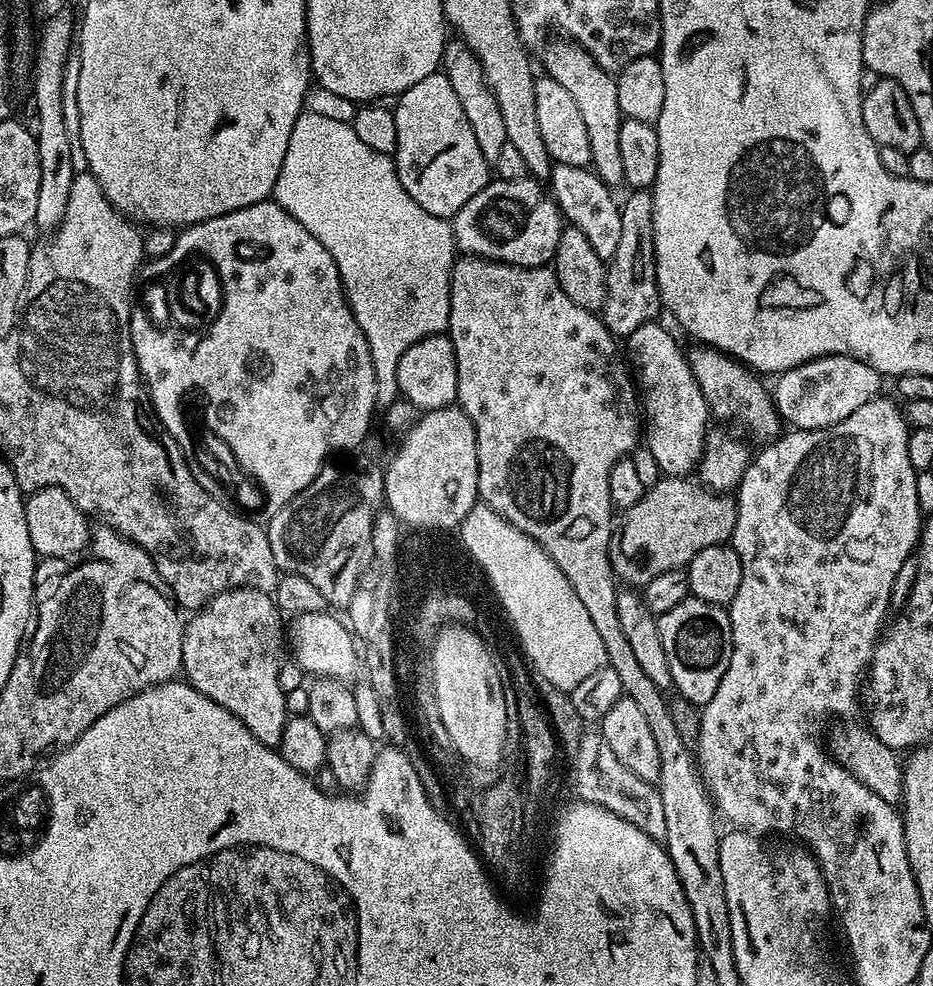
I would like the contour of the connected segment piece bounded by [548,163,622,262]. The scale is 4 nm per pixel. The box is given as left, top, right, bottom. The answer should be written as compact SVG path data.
M557 163L552 167L548 186L554 192L552 198L559 206L561 215L573 227L582 230L582 234L589 239L590 246L597 251L598 257L605 262L612 260L615 251L618 250L619 239L622 235L622 220L619 201L613 197L615 195L611 188L602 182L595 171L587 167Z

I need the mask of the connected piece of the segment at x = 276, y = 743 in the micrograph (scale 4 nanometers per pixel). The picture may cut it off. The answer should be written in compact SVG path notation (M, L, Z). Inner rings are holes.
M227 588L193 616L196 617L185 623L182 638L182 672L188 675L185 676L187 683L206 694L206 698L218 702L218 706L230 710L230 714L234 714L234 718L238 718L258 742L267 748L279 749L289 714L285 692L282 686L278 686L278 670L285 655L283 652L286 652L286 624L284 620L280 621L282 613L276 607L275 599L260 588Z

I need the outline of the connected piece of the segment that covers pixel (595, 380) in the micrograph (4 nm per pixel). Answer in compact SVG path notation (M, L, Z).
M470 255L457 259L452 266L446 335L452 340L460 371L456 398L476 431L479 499L522 530L522 534L537 540L546 554L554 558L558 570L566 574L582 606L586 606L586 614L590 614L590 622L594 622L594 630L598 630L606 646L607 667L618 670L625 693L638 702L638 710L642 710L646 722L650 722L660 755L658 787L666 824L676 824L680 816L684 816L684 820L688 820L688 816L704 816L704 824L708 824L708 812L714 804L702 781L697 759L693 751L691 754L688 750L689 745L672 718L670 704L664 701L665 693L646 678L622 630L622 622L618 622L618 581L610 555L614 543L610 470L641 443L642 400L625 357L622 352L620 357L616 349L617 337L597 313L566 298L551 267L519 268Z

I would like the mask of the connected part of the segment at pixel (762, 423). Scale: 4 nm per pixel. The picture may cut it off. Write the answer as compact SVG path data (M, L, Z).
M696 346L693 352L687 353L688 362L692 365L692 373L698 382L698 386L702 390L702 394L708 403L709 413L713 417L716 416L720 420L729 420L732 424L737 424L741 428L741 433L748 432L747 439L749 441L757 440L757 445L763 446L772 443L781 435L782 417L776 408L776 401L773 393L763 384L761 377L757 375L753 369L743 365L739 360L733 360L730 356L725 356L723 352L718 351L716 348L709 348L707 346Z

